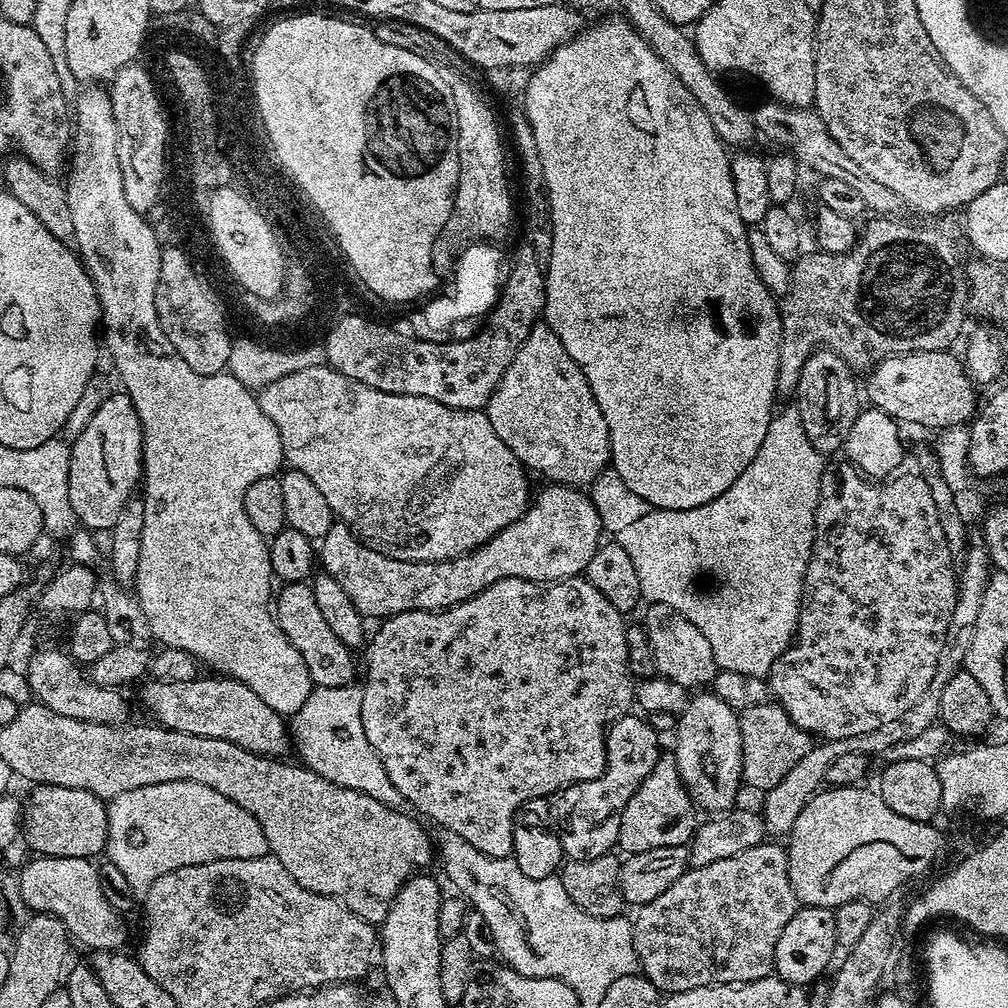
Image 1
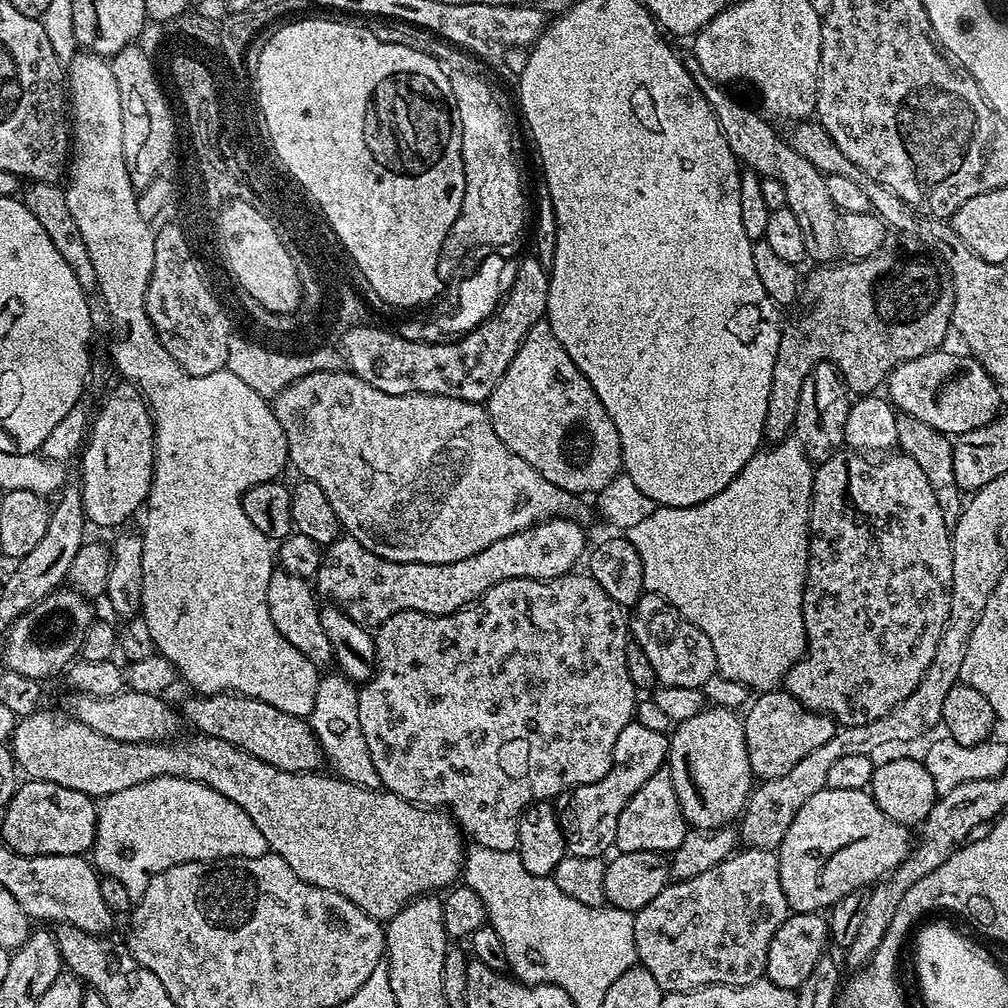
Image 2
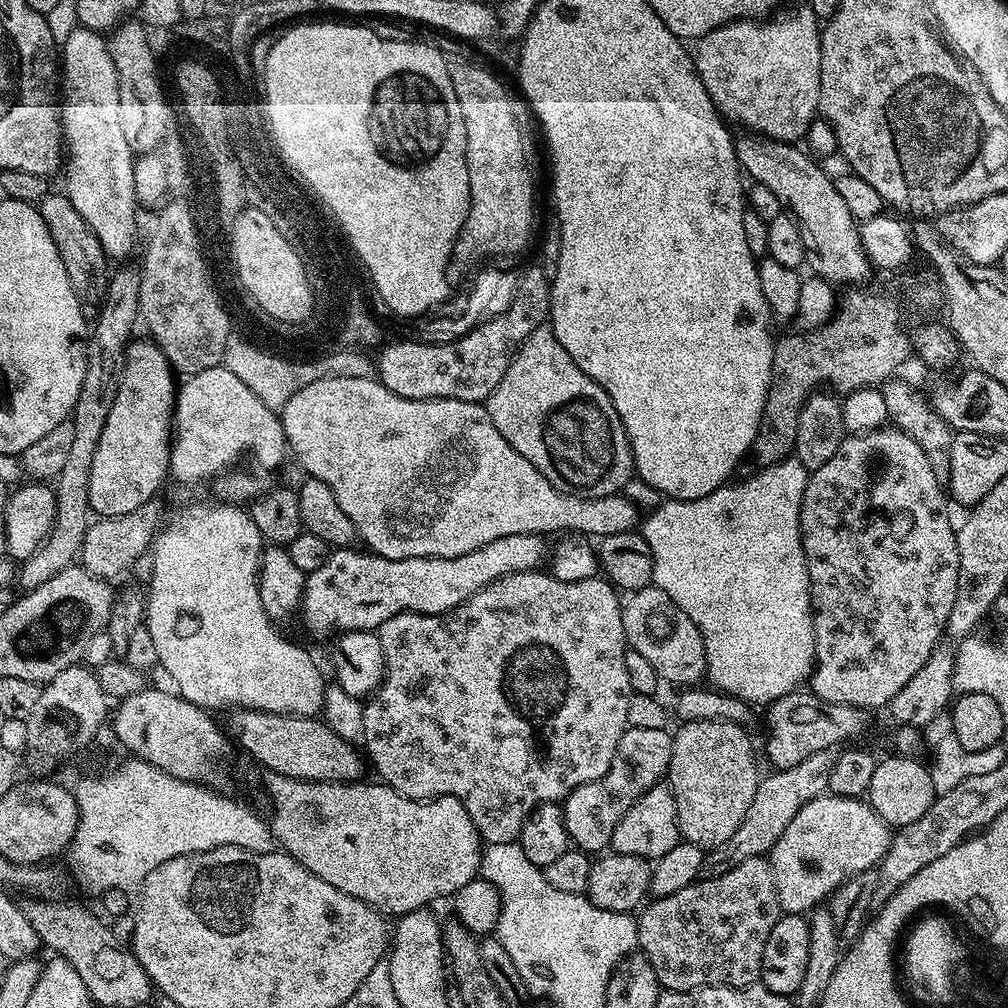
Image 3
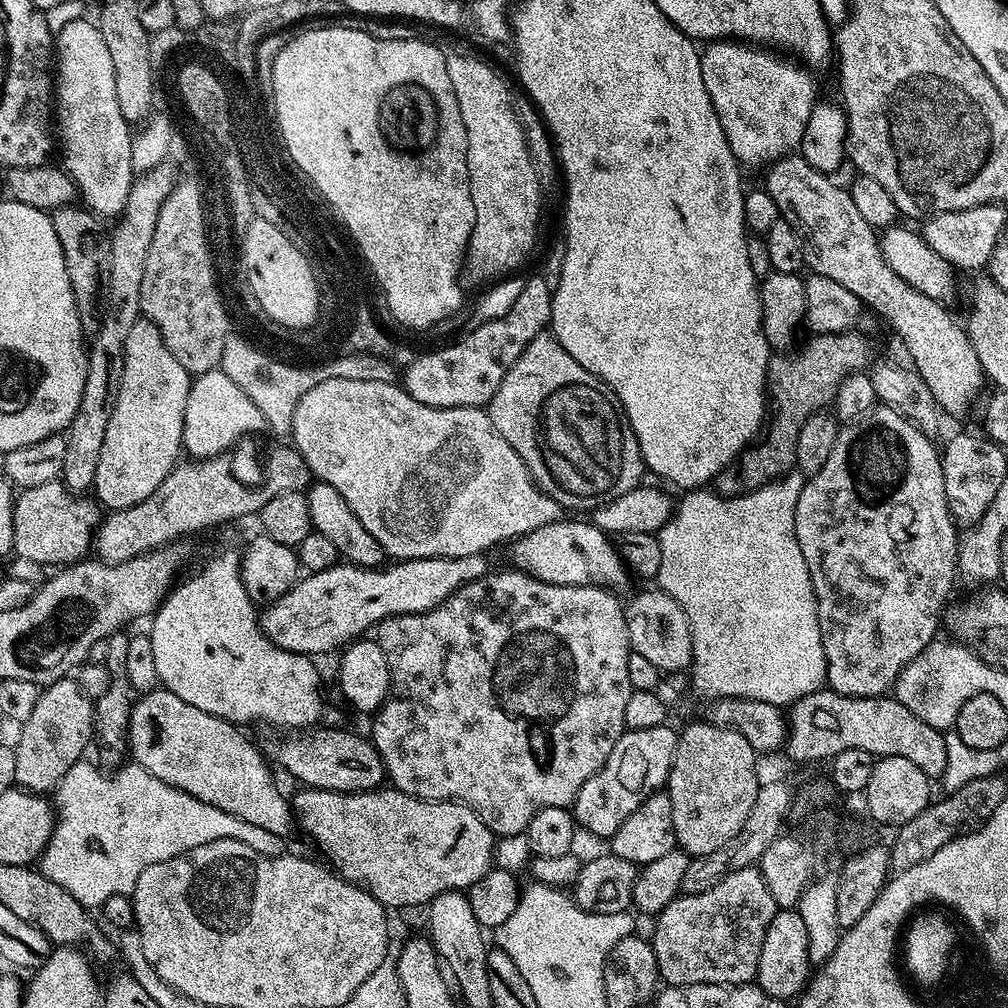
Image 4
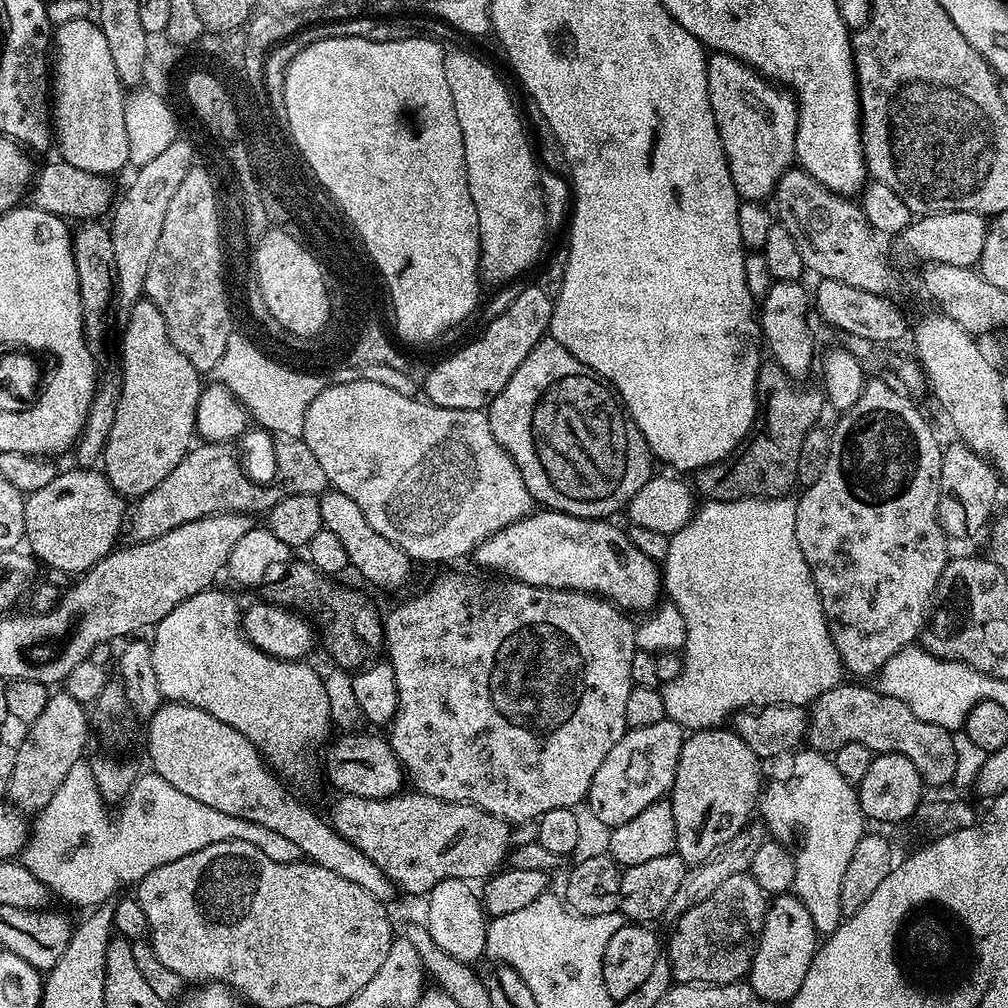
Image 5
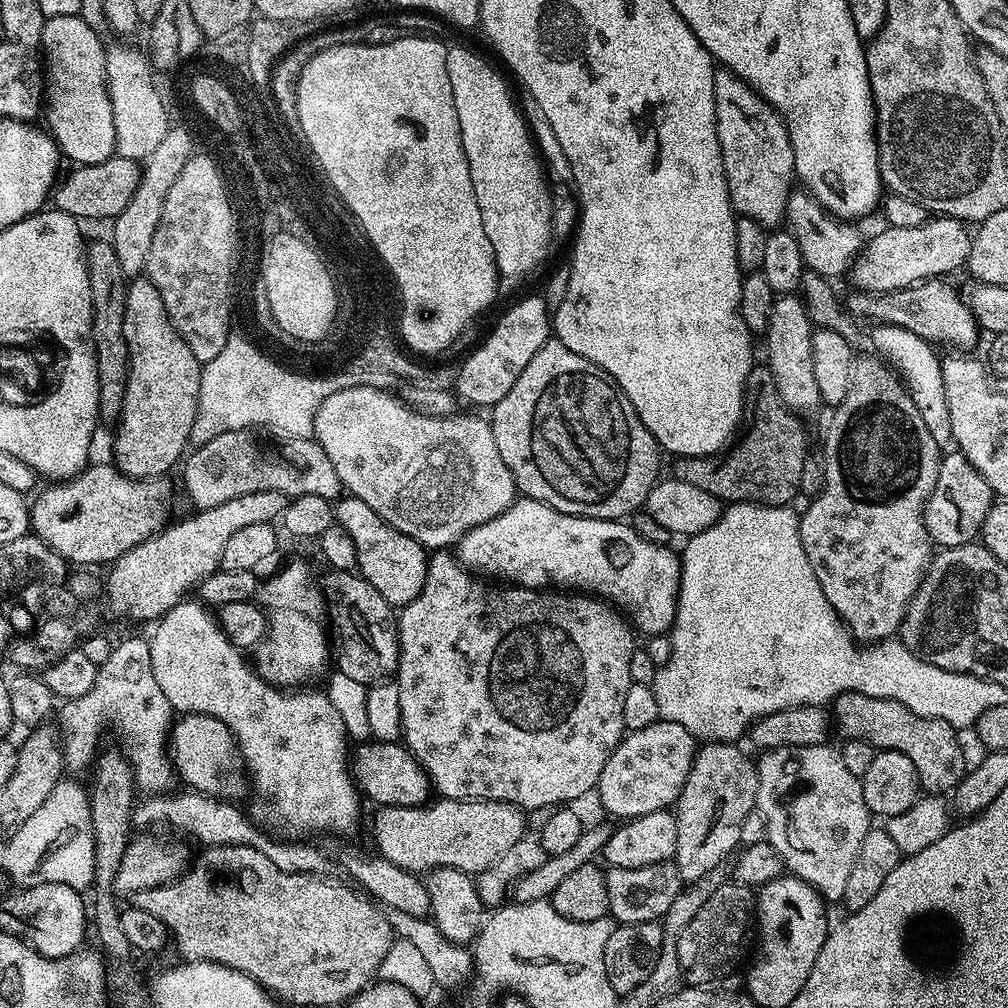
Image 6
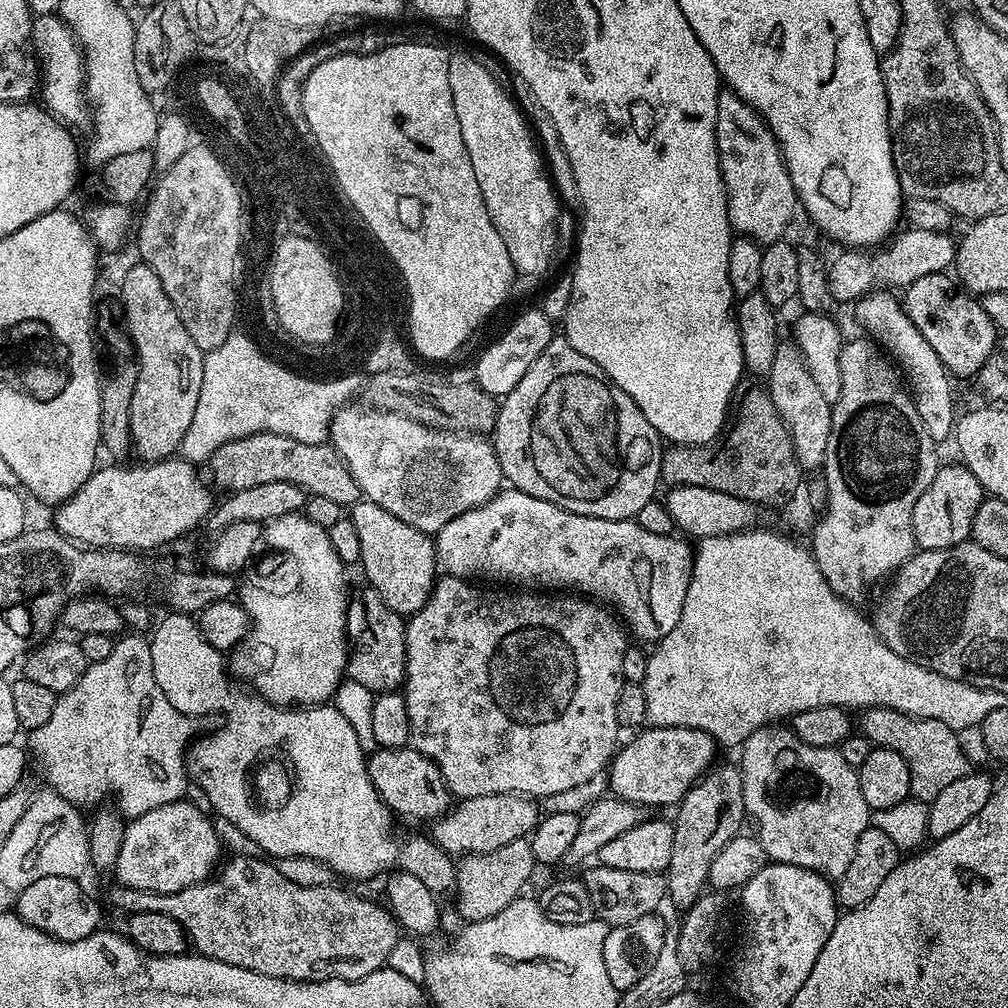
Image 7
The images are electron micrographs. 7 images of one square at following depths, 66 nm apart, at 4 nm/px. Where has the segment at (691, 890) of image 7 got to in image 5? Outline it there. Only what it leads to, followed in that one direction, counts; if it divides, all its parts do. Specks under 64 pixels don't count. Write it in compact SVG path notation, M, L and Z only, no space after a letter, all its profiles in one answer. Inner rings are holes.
M727 727L706 728L702 732L692 732L685 739L676 771L676 782L670 793L670 803L674 814L676 853L685 865L697 866L707 862L719 850L741 834L753 819L758 808L758 801L762 795L762 779L760 780L761 757L750 750L735 730Z

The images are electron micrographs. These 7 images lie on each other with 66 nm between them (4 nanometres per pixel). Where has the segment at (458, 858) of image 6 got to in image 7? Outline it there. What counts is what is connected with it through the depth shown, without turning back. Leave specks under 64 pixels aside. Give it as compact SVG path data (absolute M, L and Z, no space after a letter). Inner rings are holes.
M512 794L464 798L431 825L430 836L443 852L456 858L474 856L477 852L498 852L510 842L525 839L540 823L542 812L536 809L536 804L535 799Z

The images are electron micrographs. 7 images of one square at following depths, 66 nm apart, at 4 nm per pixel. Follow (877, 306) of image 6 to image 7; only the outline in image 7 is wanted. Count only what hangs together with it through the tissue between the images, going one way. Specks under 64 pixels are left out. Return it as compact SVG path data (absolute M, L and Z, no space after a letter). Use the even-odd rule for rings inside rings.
M948 272L926 274L909 284L903 289L902 303L910 322L914 322L922 338L934 346L934 354L938 354L953 377L975 377L998 347L998 329L990 322L983 303L975 295L961 290Z

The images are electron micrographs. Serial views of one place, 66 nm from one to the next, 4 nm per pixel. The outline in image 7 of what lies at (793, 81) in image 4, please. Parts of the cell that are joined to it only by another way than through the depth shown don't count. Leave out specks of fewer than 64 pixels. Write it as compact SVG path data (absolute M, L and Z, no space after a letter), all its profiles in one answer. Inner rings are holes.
M731 90L721 91L718 98L716 149L733 233L751 236L761 246L785 239L784 231L792 215L798 212L798 201L784 165L784 156L780 153L780 144L760 114Z

